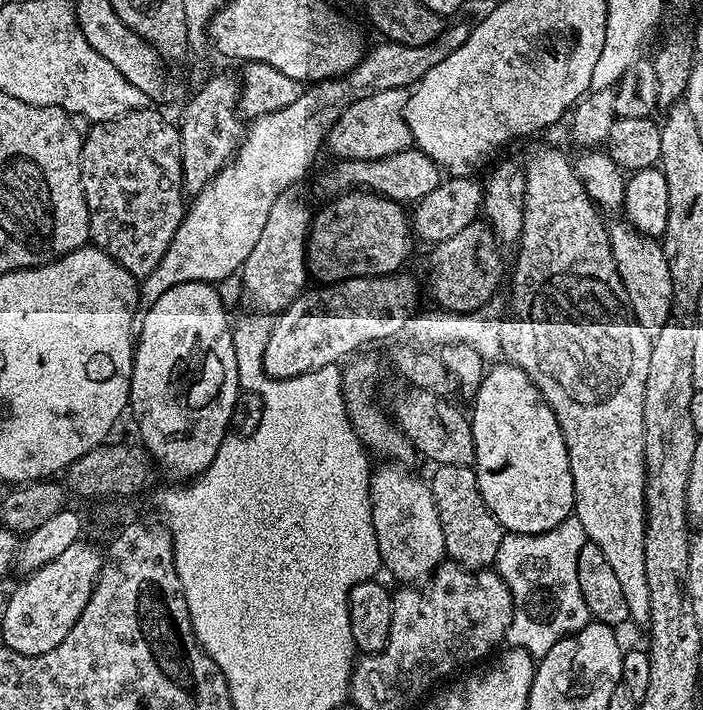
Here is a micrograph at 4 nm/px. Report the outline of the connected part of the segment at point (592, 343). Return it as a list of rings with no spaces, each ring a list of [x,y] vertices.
[[[532,148],[522,164],[524,178],[524,226],[518,241],[520,249],[516,252],[516,265],[512,268],[512,313],[500,324],[500,348],[504,351],[503,359],[509,364],[518,366],[534,382],[534,386],[544,397],[545,404],[554,410],[558,418],[558,426],[562,430],[562,438],[566,442],[566,450],[570,458],[570,474],[574,478],[574,494],[576,507],[574,515],[582,522],[582,530],[589,541],[602,550],[602,554],[610,562],[618,582],[622,582],[622,591],[626,598],[626,606],[631,623],[634,625],[648,624],[650,618],[650,585],[646,580],[646,550],[644,549],[644,395],[646,394],[646,373],[650,370],[650,350],[652,336],[649,329],[643,328],[636,321],[632,307],[626,294],[626,286],[622,286],[622,278],[616,269],[616,259],[612,253],[613,237],[608,237],[604,229],[601,209],[596,201],[590,199],[584,190],[584,182],[580,179],[573,161],[567,160],[556,148],[543,152],[540,148]]]

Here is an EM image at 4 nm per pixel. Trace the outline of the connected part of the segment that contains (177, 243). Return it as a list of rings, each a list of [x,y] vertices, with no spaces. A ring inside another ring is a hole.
[[[458,22],[447,25],[438,38],[418,47],[379,41],[380,44],[371,45],[365,51],[363,58],[345,76],[317,81],[305,87],[290,106],[255,117],[249,128],[247,125],[233,159],[206,187],[195,193],[193,202],[191,199],[158,266],[141,279],[132,334],[140,334],[150,307],[157,304],[166,290],[183,287],[190,281],[218,284],[243,267],[266,226],[270,207],[311,168],[334,122],[350,105],[373,99],[382,90],[415,85],[427,70],[458,50],[470,32],[467,23]]]

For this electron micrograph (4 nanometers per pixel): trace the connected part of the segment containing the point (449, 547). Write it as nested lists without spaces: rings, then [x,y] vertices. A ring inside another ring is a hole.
[[[442,465],[431,469],[430,485],[434,506],[438,510],[438,522],[442,522],[442,538],[447,559],[464,568],[488,570],[496,563],[498,546],[506,535],[494,518],[478,490],[475,467]]]

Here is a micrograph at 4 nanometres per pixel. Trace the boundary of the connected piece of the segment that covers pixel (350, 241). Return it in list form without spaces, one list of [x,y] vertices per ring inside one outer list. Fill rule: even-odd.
[[[349,190],[329,199],[321,212],[312,217],[312,227],[308,230],[308,270],[317,281],[331,285],[337,281],[363,276],[388,276],[401,271],[400,263],[408,256],[408,247],[414,244],[410,235],[410,216],[405,205],[399,200],[391,200],[376,192]]]

